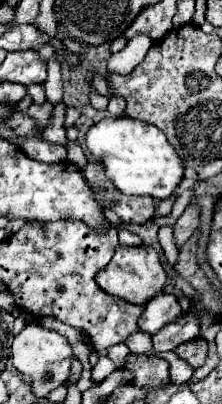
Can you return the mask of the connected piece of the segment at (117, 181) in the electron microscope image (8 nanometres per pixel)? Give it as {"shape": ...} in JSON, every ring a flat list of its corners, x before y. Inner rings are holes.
{"shape":[[128,117,102,119,90,127,86,135,86,147,106,165,110,181,126,195,150,195,154,199,168,199,184,177,184,163,176,155,174,147,150,123,140,123]]}

